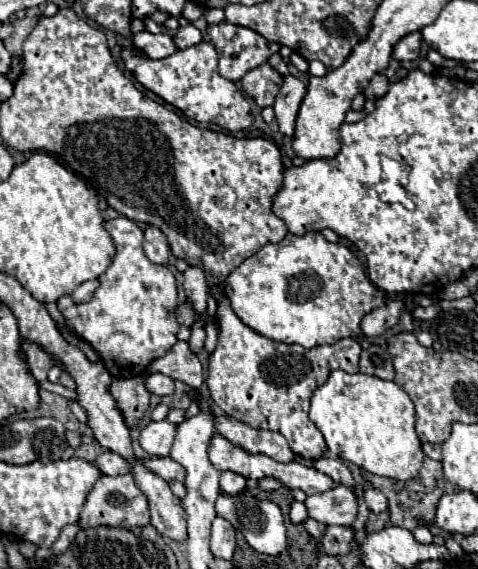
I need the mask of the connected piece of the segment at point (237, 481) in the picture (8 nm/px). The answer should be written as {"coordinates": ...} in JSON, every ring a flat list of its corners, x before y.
{"coordinates":[[223,472,219,484,221,484,221,490,227,494,235,494,235,492,245,490,245,478,235,474,235,472]]}

